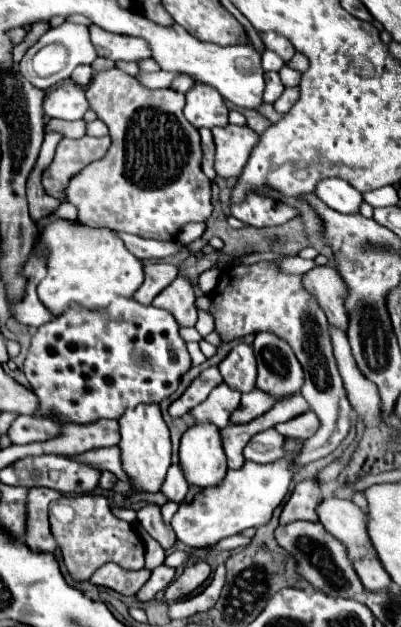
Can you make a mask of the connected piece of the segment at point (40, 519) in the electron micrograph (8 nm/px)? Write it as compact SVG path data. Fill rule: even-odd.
M32 488L28 496L28 528L26 528L26 544L34 550L54 552L58 544L54 542L50 522L48 522L48 504L60 496L50 488Z

